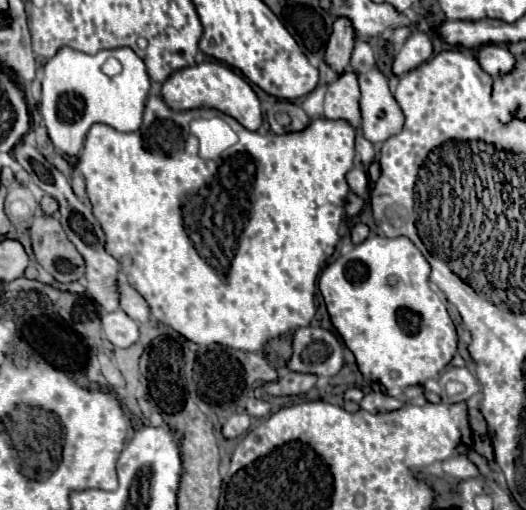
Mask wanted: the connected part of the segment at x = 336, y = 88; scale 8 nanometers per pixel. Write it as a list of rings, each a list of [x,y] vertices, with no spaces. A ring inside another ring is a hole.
[[[344,71],[326,93],[324,101],[324,117],[326,119],[346,119],[350,125],[358,127],[360,121],[360,89],[358,89],[358,73]]]

